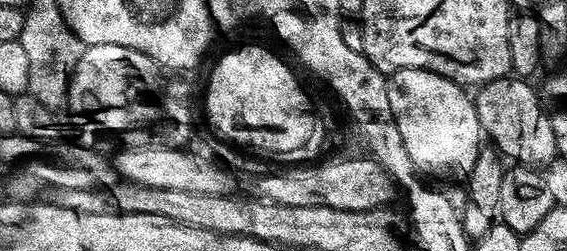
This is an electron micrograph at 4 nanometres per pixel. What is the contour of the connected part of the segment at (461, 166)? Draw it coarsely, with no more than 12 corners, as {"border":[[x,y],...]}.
{"border":[[431,71],[389,76],[419,172],[454,179],[484,132],[473,98]]}

